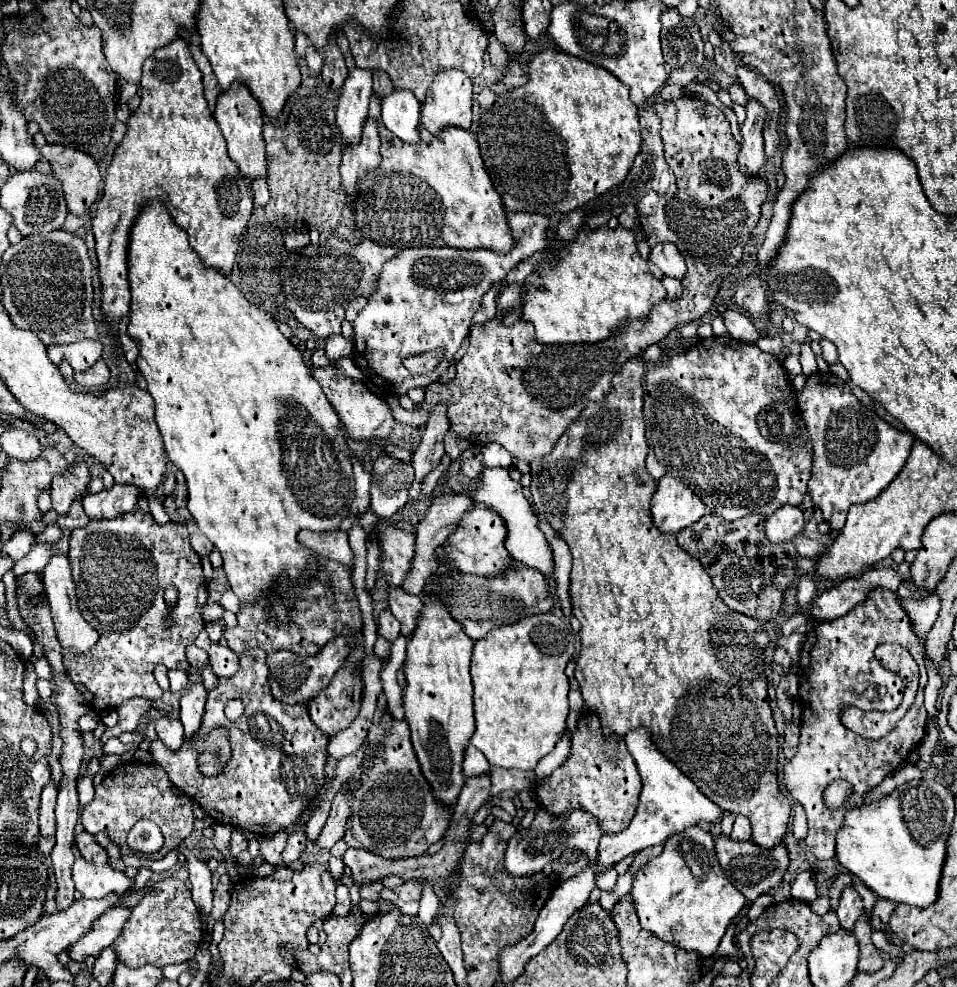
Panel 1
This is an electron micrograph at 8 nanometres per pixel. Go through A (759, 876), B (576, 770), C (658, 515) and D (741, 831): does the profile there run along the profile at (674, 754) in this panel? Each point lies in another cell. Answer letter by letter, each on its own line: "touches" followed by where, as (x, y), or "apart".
A: touches (762, 846)
B: touches (601, 724)
C: touches (651, 514)
D: touches (749, 823)

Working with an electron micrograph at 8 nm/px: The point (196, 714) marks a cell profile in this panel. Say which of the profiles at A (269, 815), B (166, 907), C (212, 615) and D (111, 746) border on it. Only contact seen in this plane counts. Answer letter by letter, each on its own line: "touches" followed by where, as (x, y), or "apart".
A: touches (202, 718)
B: apart
C: apart
D: apart

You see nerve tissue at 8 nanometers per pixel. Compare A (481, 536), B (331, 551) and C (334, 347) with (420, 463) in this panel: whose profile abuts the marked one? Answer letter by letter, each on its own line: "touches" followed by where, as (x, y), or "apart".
A: apart
B: apart
C: apart

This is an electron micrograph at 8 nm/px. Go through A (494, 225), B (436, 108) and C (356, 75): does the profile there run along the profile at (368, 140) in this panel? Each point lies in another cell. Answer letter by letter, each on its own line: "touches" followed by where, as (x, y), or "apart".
A: touches (379, 161)
B: apart
C: touches (361, 133)

